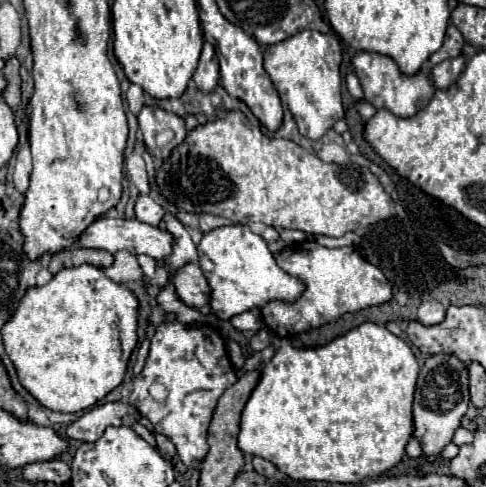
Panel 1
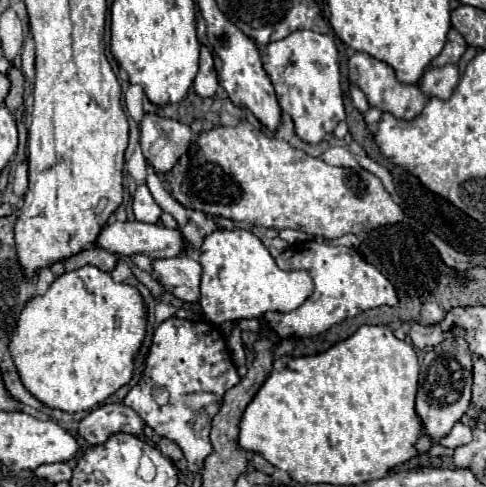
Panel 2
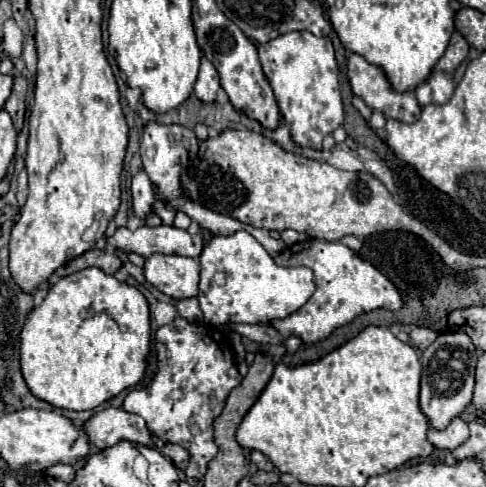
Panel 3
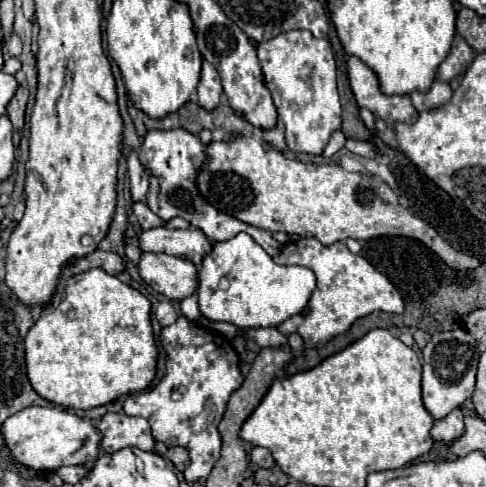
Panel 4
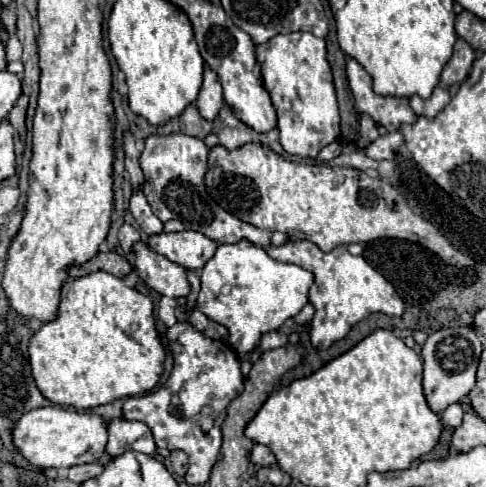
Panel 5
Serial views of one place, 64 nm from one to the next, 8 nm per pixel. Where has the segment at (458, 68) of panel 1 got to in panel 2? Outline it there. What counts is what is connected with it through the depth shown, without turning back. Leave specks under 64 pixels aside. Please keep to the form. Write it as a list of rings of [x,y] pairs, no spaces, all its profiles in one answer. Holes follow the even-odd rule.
[[[446,64],[446,66],[440,66],[440,68],[430,68],[422,80],[420,80],[420,86],[424,90],[424,94],[428,98],[448,98],[454,90],[454,86],[458,84],[458,64]]]

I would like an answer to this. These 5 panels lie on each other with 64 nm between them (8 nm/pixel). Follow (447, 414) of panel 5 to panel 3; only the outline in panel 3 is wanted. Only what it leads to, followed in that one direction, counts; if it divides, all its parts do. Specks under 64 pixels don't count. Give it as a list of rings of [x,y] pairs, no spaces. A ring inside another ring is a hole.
[[[454,418],[450,422],[448,428],[444,430],[434,430],[430,428],[426,434],[428,442],[436,448],[444,448],[444,450],[454,450],[460,444],[464,444],[464,440],[468,440],[468,424],[462,418]]]

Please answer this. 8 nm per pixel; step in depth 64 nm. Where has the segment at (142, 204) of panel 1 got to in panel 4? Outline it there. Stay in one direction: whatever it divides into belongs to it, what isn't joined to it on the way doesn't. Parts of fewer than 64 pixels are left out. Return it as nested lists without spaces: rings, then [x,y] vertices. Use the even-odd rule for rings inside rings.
[[[130,152],[130,156],[128,156],[128,174],[130,174],[132,200],[146,204],[146,196],[148,196],[148,174],[144,172],[144,168],[142,168],[136,152]]]

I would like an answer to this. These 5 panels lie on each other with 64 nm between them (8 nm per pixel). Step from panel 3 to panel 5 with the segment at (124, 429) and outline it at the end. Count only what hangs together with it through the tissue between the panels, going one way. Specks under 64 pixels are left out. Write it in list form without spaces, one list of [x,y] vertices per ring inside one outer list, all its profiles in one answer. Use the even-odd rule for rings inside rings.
[[[112,418],[108,420],[106,428],[108,428],[106,452],[110,456],[120,456],[126,450],[136,450],[148,456],[156,456],[156,444],[152,432],[144,422]]]

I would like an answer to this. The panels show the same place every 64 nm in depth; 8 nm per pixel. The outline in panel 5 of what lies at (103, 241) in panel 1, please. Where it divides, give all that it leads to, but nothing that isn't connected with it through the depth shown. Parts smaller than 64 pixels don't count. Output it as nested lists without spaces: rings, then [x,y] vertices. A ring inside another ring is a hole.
[[[184,230],[152,234],[148,236],[146,246],[158,254],[164,254],[172,262],[178,262],[190,270],[198,270],[214,256],[218,244],[196,230]]]

